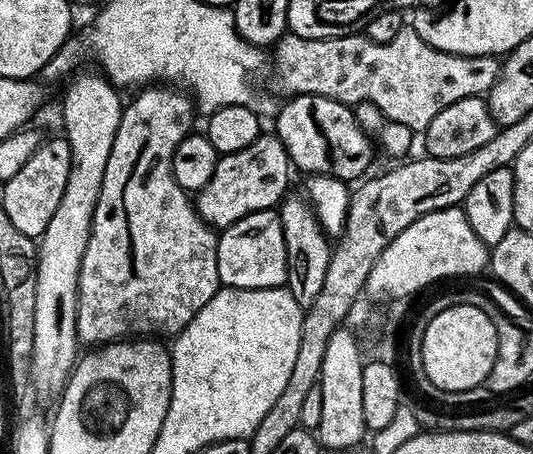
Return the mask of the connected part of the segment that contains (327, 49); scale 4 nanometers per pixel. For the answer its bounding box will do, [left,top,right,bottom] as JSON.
[272,26,501,134]

